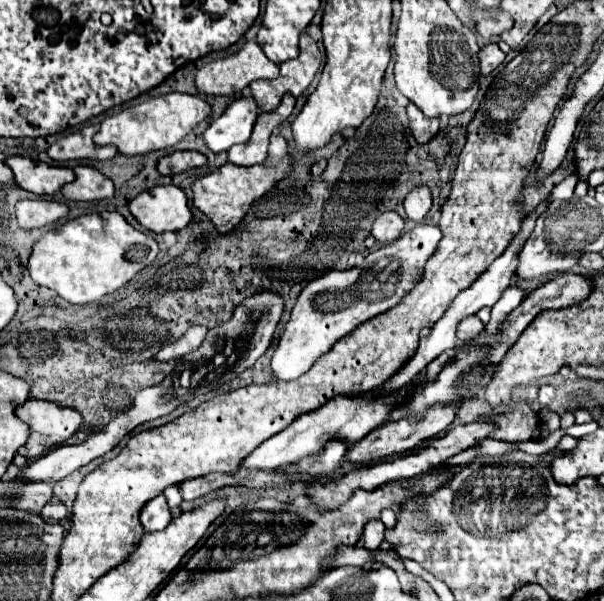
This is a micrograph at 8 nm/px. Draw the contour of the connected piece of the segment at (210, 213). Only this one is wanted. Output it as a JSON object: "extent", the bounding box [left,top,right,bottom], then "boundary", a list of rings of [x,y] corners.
{"extent":[193,133,289,235],"boundary":[[[275,133],[271,135],[271,143],[269,143],[269,151],[267,151],[269,159],[277,159],[271,165],[255,165],[255,167],[239,167],[233,163],[225,163],[221,167],[217,167],[215,171],[211,171],[209,175],[199,177],[193,185],[193,205],[205,213],[209,217],[209,221],[215,225],[215,229],[225,235],[229,233],[235,225],[239,225],[239,221],[245,217],[249,205],[263,197],[281,177],[285,177],[289,173],[289,155],[287,155],[287,143],[285,139]]]}

